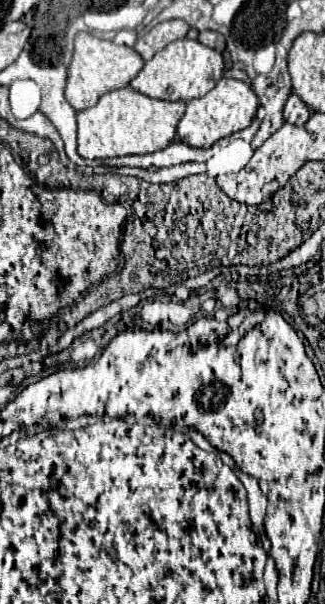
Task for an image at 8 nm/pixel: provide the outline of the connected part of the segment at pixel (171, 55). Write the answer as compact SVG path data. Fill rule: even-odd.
M175 40L161 52L157 52L149 62L145 62L143 70L131 80L131 88L159 100L193 100L199 96L205 96L209 90L215 88L215 84L223 78L225 60L223 54L207 48L199 40Z

